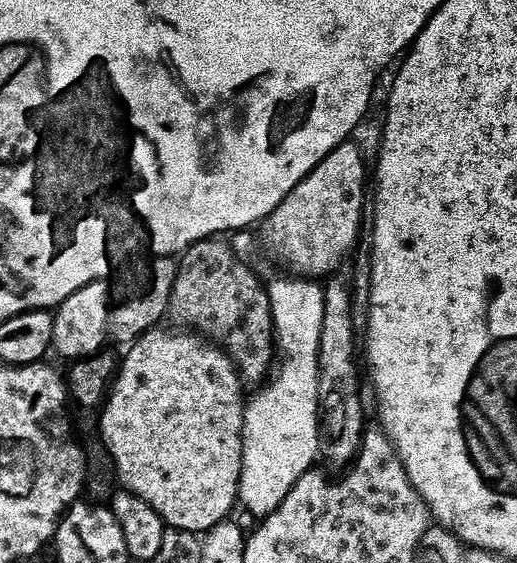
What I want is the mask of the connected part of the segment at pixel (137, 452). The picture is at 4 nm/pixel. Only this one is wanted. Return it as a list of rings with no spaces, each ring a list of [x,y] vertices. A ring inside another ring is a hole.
[[[157,326],[147,332],[143,332],[138,339],[133,340],[128,352],[121,362],[119,371],[115,373],[114,383],[103,401],[102,409],[104,413],[100,416],[100,436],[104,439],[104,444],[108,447],[108,452],[112,455],[111,463],[114,465],[115,475],[118,477],[127,491],[134,493],[138,498],[142,498],[162,519],[165,525],[170,528],[181,528],[187,532],[203,534],[209,532],[216,524],[225,523],[229,519],[228,511],[232,507],[237,507],[238,493],[240,490],[240,471],[242,470],[242,454],[244,453],[244,409],[246,407],[246,395],[240,389],[242,377],[232,362],[231,356],[223,348],[199,335],[188,330],[172,330],[167,332],[164,326]]]

